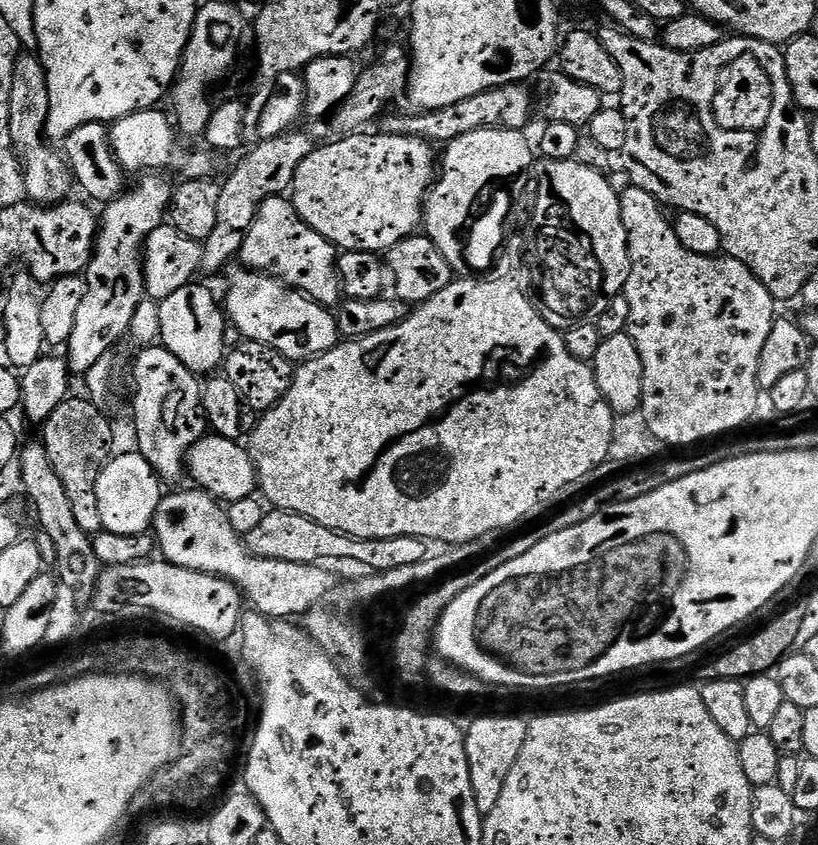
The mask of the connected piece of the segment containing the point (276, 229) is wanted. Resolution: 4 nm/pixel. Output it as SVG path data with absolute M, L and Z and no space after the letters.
M287 195L272 196L258 210L254 223L242 242L239 263L253 272L262 272L265 276L275 276L284 281L289 288L296 288L307 296L313 296L319 304L336 306L341 303L342 289L340 275L336 269L338 249L318 230L314 230L292 205Z

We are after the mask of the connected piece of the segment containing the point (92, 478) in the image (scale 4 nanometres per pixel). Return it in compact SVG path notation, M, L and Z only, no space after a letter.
M69 398L42 425L42 443L50 454L50 464L54 466L58 478L62 478L62 486L74 510L74 519L89 534L102 529L102 513L98 511L98 478L114 455L112 424L104 417L104 413L103 407L93 404L88 398Z

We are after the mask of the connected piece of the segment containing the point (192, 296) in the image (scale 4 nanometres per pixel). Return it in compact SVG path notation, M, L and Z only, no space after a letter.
M193 282L182 286L182 290L177 290L175 294L170 294L170 298L159 301L160 306L160 335L159 343L170 350L191 372L197 374L212 374L223 365L226 355L224 348L224 324L226 328L226 312L219 299L212 297L212 292L208 288L203 288L200 282Z

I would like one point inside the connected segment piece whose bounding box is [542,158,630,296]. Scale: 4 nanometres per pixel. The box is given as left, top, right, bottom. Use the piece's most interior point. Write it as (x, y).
(594, 202)

